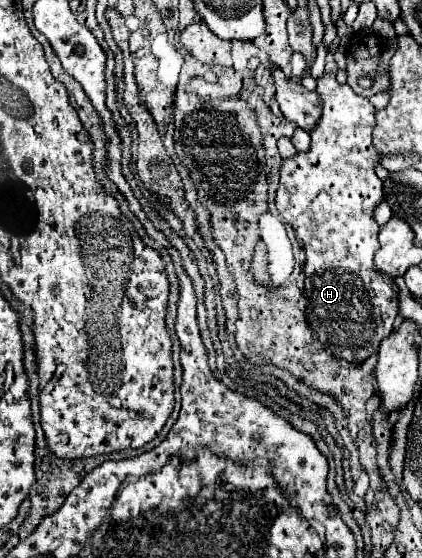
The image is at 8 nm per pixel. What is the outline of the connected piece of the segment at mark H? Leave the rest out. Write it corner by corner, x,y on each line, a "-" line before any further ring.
326,73
318,79
316,93
320,97
322,117
314,129
310,129
312,145
306,153
296,153
296,157
284,159
274,203
282,219
294,229
306,253
304,285
310,329
316,339
332,351
332,355
360,365
364,359
372,357
378,351
380,341
392,333
392,323
398,315
398,285
392,277
374,267
380,227
372,219
372,211
384,197
382,179
376,175
380,153
372,143
376,127
374,107
366,97
356,95
348,85
338,85
334,75

